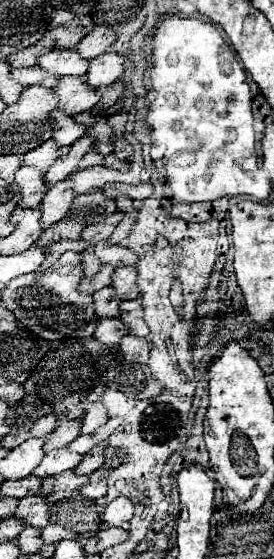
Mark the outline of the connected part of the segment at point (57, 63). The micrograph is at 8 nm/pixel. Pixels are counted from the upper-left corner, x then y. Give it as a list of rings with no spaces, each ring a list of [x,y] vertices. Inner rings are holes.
[[[54,49],[42,55],[38,65],[44,71],[56,73],[56,75],[86,75],[88,73],[88,59],[84,59],[80,53],[70,49]]]

